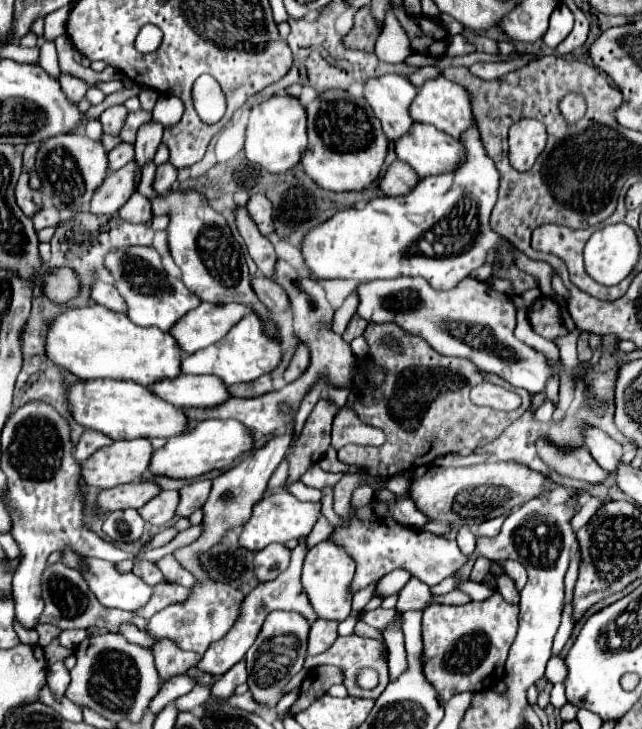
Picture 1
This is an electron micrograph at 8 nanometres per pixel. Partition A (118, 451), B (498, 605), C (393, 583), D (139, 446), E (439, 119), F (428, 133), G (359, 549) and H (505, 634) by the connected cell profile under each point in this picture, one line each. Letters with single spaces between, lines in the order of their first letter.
A D
B H
C
E
F
G

